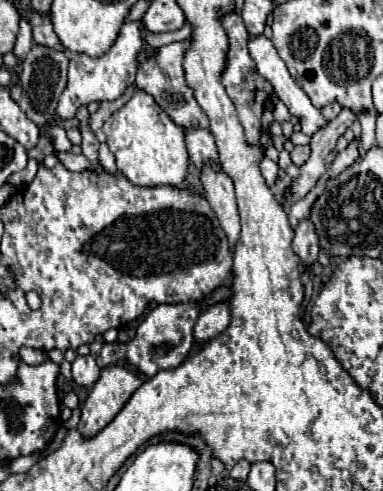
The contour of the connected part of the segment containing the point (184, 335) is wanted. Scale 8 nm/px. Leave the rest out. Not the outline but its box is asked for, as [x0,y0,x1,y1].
[97,303,201,377]

